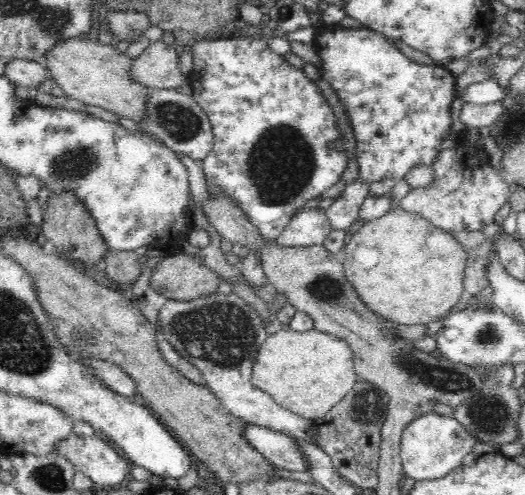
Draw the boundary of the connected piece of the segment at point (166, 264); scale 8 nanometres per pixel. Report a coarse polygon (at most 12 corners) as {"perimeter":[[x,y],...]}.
{"perimeter":[[178,251],[153,267],[150,286],[167,299],[217,291],[201,256]]}

